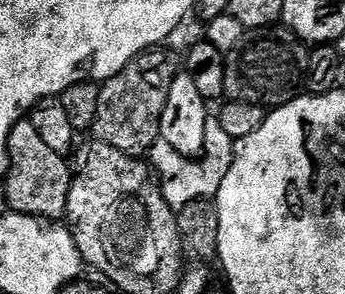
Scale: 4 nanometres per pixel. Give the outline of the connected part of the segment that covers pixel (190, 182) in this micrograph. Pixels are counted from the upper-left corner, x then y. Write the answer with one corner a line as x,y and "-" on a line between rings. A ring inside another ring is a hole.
210,115
206,118
206,148
201,156
195,159
180,155
180,151
176,151
172,143
160,139
150,148
148,165
161,188
164,199
177,211
193,201
217,198
220,183
224,183
224,175
228,175
234,162
235,152
235,138
230,137
228,131
224,131
217,116

